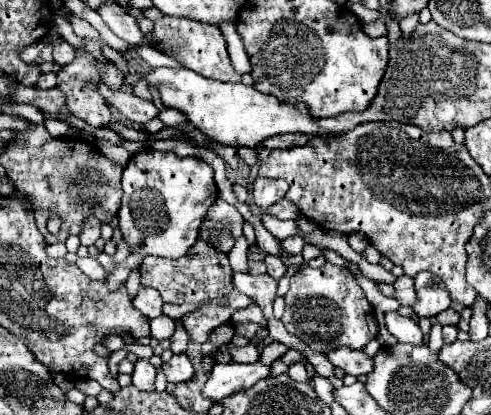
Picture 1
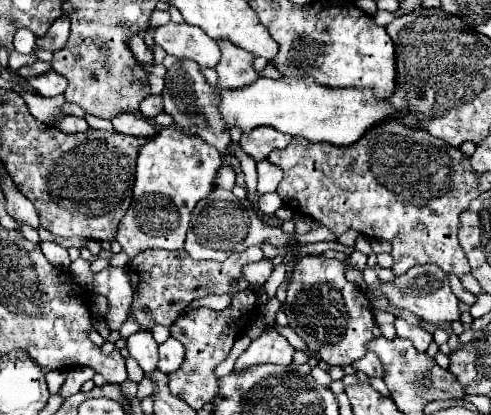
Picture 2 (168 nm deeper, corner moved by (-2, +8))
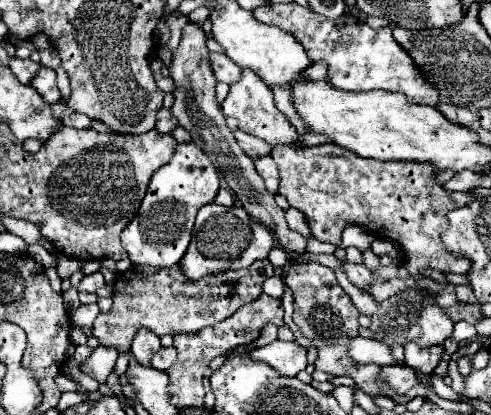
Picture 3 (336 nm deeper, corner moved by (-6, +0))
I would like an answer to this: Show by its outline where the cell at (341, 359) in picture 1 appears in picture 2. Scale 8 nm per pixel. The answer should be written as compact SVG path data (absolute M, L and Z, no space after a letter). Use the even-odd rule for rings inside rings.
M367 352L361 360L357 360L353 364L353 368L357 372L363 372L367 376L377 376L377 378L383 378L383 366L381 366L381 360L373 354L373 352Z

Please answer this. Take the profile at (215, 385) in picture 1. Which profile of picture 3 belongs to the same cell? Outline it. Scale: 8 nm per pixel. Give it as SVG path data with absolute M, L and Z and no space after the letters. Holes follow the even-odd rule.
M277 340L267 346L255 348L251 352L251 358L269 364L281 376L297 376L297 372L305 370L305 366L307 366L305 354L307 354L307 350L301 344Z

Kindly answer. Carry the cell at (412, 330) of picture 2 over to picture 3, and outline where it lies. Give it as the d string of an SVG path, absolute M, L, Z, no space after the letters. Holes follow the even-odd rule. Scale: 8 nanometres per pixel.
M415 342L405 344L405 364L423 374L431 374L437 368L441 356L443 356L443 346L419 348L419 344Z

